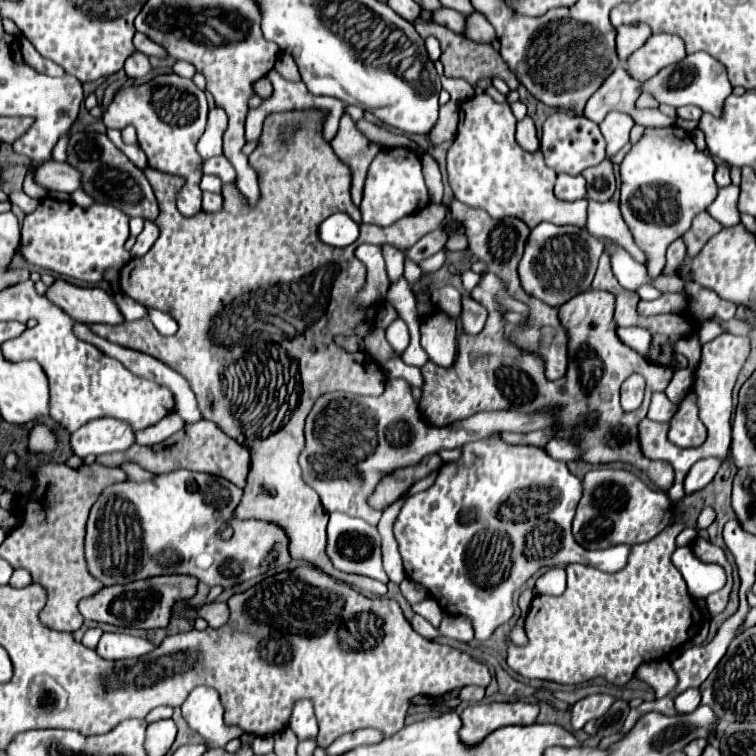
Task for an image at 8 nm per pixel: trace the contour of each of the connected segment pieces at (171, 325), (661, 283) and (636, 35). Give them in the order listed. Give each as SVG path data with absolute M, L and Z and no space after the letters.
M149 309L149 319L153 321L153 325L163 333L163 335L175 335L177 333L177 323L175 319L171 319L167 313L157 311L157 309Z
M659 275L653 285L661 291L661 293L667 293L667 291L683 291L683 279L679 277L673 277L673 275Z
M633 25L633 27L619 27L617 29L617 55L619 61L627 63L627 57L635 53L635 49L643 47L645 41L651 37L651 29L647 25Z

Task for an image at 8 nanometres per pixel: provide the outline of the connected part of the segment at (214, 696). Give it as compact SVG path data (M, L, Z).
M195 687L181 705L185 721L197 731L209 747L221 747L221 721L223 703L215 689Z

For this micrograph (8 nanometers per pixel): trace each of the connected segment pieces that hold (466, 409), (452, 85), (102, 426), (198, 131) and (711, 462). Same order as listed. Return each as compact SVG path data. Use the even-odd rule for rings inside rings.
M485 273L483 277L481 277L481 283L473 289L473 293L471 293L471 297L475 299L475 301L479 301L481 305L485 305L487 309L489 309L489 319L487 319L487 325L485 325L485 329L477 335L477 337L473 337L473 335L461 335L461 343L459 343L459 357L457 357L457 361L453 363L453 367L449 367L449 369L443 369L443 367L437 367L435 363L427 363L421 371L423 371L423 377L425 377L425 387L423 387L423 397L421 397L421 409L425 411L425 417L427 417L427 421L431 423L431 425L437 425L437 427L445 427L445 425L449 425L449 423L455 423L455 421L463 421L463 419L467 419L467 417L471 417L471 415L475 415L475 413L479 413L479 411L523 411L523 413L537 413L537 411L545 411L545 413L549 413L551 417L553 417L553 425L557 427L557 431L555 431L555 439L577 439L577 443L579 443L579 449L581 449L581 461L587 461L587 463L613 463L613 461L621 461L621 463L631 463L633 467L637 467L637 469L641 469L641 471L645 471L647 475L649 475L649 479L653 481L653 483L657 483L657 487L661 487L663 491L667 491L669 487L671 487L671 483L673 483L673 467L667 463L667 461L651 461L651 459L647 459L647 457L643 457L643 453L641 453L641 445L639 445L639 421L643 421L643 417L647 415L647 409L649 409L649 403L651 403L651 395L653 393L657 393L657 391L665 391L667 389L667 385L669 385L669 381L671 381L671 377L673 377L673 371L671 369L667 369L667 367L655 367L655 365L651 365L651 363L647 363L647 361L643 361L641 357L639 357L639 353L635 353L633 349L629 349L627 345L623 345L619 339L617 339L617 335L615 335L615 321L613 321L613 295L611 293L607 293L607 291L595 291L595 289L589 289L589 291L585 291L585 293L579 293L579 295L575 295L571 301L567 301L563 307L561 307L561 321L563 321L563 325L569 329L569 351L571 351L571 355L569 355L569 371L567 371L567 375L563 377L563 379L559 379L559 381L547 381L547 377L545 377L545 365L543 365L543 361L541 361L541 357L537 357L535 353L527 353L527 351L523 351L523 349L519 349L513 341L509 341L507 339L507 333L505 333L505 317L503 317L503 307L499 305L499 297L501 297L501 293L505 291L505 285L503 285L503 279L499 279L499 277L495 277L495 273ZM519 365L521 365L521 383L519 385L513 385L513 389L491 389L491 377L503 377L503 373L515 373L513 375L513 381L515 381L515 377L519 377ZM631 373L643 373L643 377L647 377L647 397L645 397L645 401L643 401L643 405L637 409L637 411L631 411L629 415L621 409L621 405L619 405L619 389L621 389L621 383L625 381L625 377L627 375L631 375ZM591 413L595 413L595 419L591 421L591 425L587 427L587 417L591 415Z
M440 76L444 90L450 94L450 99L456 103L462 103L475 95L474 87L461 78L448 78Z
M95 419L71 435L73 453L79 457L127 451L135 443L135 431L125 421Z
M169 73L169 75L155 77L149 83L143 83L143 85L137 85L137 87L133 85L133 87L127 87L127 89L119 91L115 95L115 99L111 101L111 105L107 107L105 115L103 115L103 123L105 123L107 129L123 129L127 125L135 125L137 135L139 135L139 145L145 151L151 169L157 169L157 171L167 173L167 175L179 175L181 179L185 179L185 185L177 193L177 209L185 217L193 217L195 213L201 211L201 195L203 193L199 189L199 181L201 181L199 165L203 161L197 155L195 145L197 145L199 137L203 135L203 129L205 129L205 123L207 123L207 111L209 111L209 107L207 107L205 91L195 87L195 83L191 79L183 79L175 73Z
M717 457L697 461L685 477L685 493L695 493L695 491L703 489L715 477L715 473L719 471L721 465L723 465L723 459L717 459Z

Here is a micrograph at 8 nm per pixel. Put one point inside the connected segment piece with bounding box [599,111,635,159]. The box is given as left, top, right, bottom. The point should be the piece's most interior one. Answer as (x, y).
(616, 127)

